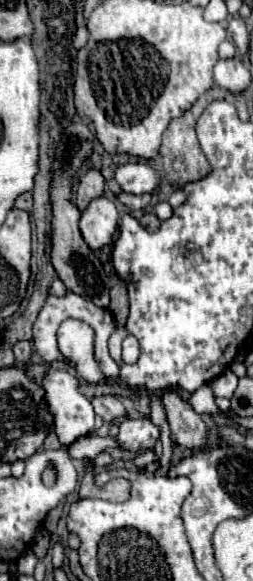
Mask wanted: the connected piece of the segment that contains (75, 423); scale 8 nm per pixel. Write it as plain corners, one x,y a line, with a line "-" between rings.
52,365
38,383
46,391
46,403
50,407
50,415
54,415
52,433
58,437
58,441
64,447
72,445
80,437
94,433
94,409
90,405
90,399
86,399
80,393
80,381
74,371
62,367
62,365

